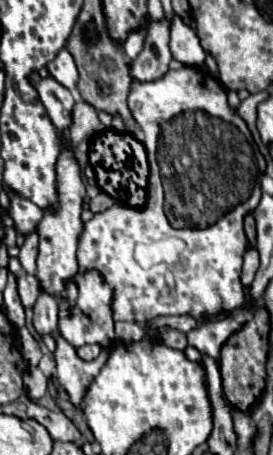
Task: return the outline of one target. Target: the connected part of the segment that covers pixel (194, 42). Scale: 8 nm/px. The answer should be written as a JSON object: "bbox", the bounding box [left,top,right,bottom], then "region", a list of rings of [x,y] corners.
{"bbox":[170,16,206,68],"region":[[[174,16],[170,30],[170,50],[174,60],[190,68],[200,68],[206,60],[206,52],[200,46],[196,32],[190,26],[186,26],[178,16]]]}

